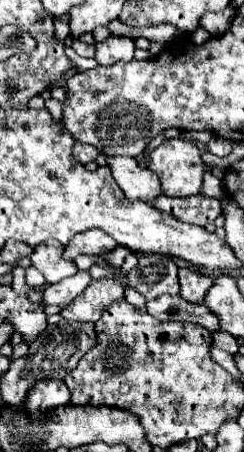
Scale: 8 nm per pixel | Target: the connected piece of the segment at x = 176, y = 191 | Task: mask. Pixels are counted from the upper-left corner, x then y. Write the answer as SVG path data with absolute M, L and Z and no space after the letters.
M182 139L164 141L150 153L148 169L158 175L162 183L162 195L188 197L200 193L204 161L198 147L192 143Z

